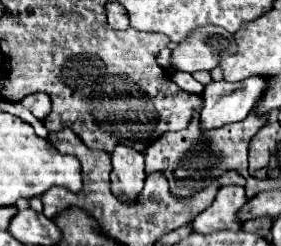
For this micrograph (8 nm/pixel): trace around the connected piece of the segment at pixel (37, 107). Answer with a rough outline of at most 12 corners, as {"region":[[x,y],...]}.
{"region":[[33,93],[21,101],[41,121],[51,113],[47,93]]}

